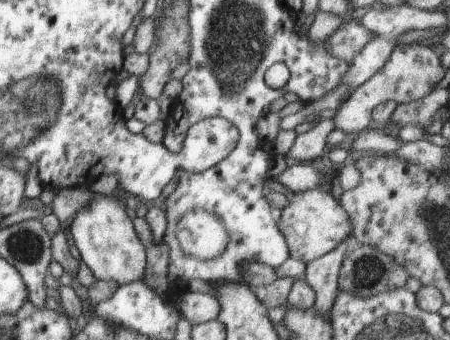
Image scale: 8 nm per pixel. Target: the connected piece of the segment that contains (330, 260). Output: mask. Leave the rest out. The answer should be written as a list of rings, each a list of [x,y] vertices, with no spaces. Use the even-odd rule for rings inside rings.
[[[347,239],[337,245],[330,253],[306,265],[306,280],[316,294],[315,308],[330,319],[337,294],[339,269],[346,254],[346,241]]]

